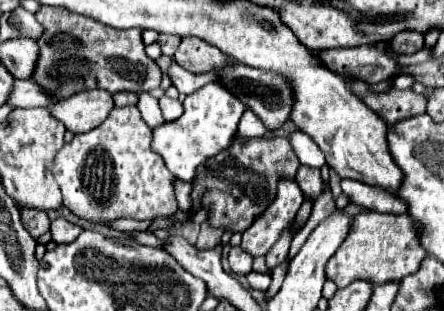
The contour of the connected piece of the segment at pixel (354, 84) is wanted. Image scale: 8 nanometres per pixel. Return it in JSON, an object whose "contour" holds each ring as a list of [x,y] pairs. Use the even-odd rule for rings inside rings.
{"contour":[[[348,80],[348,88],[360,96],[382,120],[392,126],[398,120],[420,116],[426,112],[426,94],[416,94],[414,90],[390,90],[388,94],[368,92],[368,84],[360,80]]]}

